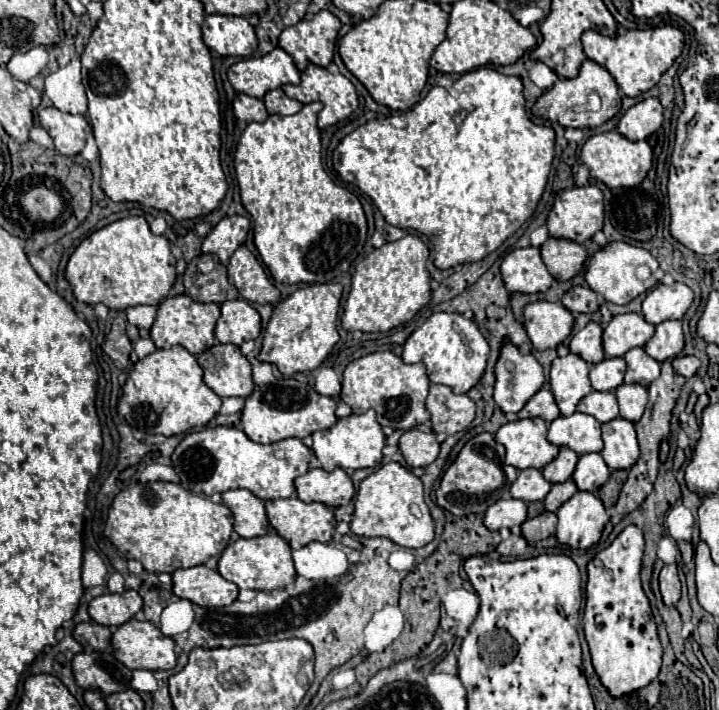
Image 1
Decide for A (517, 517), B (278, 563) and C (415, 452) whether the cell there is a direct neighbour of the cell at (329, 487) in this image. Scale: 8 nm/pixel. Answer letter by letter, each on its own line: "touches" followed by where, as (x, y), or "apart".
A: apart
B: apart
C: apart

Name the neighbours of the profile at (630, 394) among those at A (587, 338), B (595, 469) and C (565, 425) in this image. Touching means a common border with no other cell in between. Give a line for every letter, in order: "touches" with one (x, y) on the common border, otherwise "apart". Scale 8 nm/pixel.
A: apart
B: apart
C: apart

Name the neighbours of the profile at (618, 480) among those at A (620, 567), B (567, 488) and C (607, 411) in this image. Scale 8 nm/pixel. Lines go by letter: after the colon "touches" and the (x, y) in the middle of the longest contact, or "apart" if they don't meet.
A: apart
B: apart
C: apart

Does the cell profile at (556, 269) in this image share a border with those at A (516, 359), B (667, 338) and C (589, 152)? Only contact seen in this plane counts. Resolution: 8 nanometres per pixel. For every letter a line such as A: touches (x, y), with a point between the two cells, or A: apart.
A: apart
B: apart
C: apart

